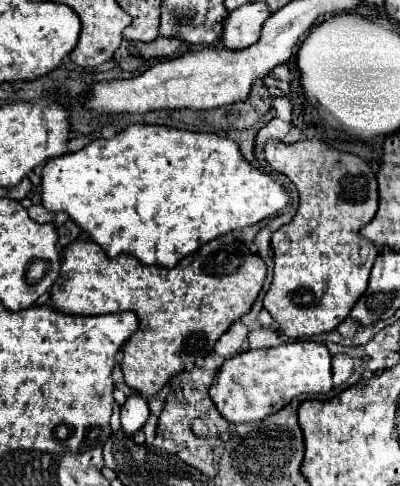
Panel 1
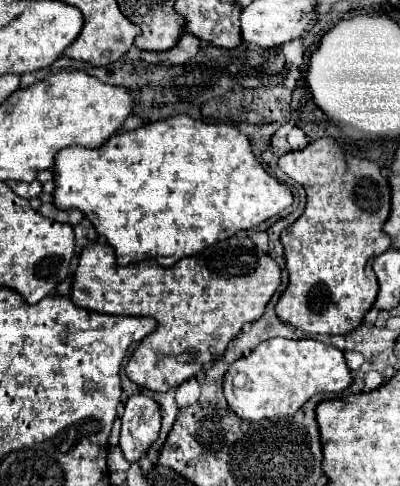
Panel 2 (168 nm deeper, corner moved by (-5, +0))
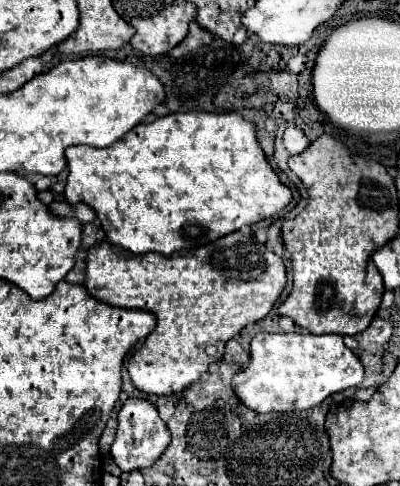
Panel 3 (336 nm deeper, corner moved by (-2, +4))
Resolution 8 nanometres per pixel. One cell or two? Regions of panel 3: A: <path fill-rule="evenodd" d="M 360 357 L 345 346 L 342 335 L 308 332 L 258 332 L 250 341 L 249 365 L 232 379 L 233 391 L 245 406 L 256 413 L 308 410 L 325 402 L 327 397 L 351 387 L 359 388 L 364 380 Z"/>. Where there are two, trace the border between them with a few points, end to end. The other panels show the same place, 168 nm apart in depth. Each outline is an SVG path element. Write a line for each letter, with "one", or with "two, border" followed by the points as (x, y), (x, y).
A: one

